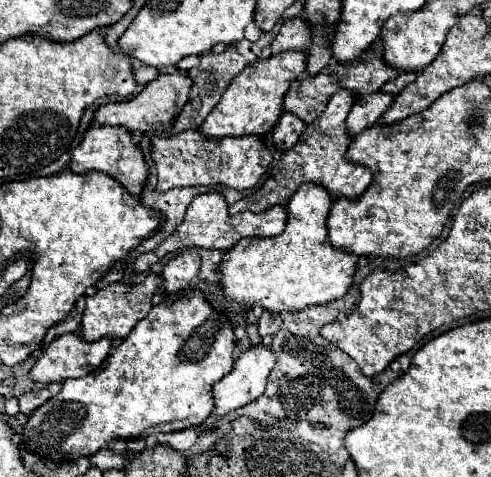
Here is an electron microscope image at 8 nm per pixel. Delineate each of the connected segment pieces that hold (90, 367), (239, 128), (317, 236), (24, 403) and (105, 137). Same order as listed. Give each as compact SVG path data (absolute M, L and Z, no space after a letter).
M74 333L60 335L42 351L38 361L30 369L30 379L40 381L40 383L62 383L64 379L70 379L70 377L84 377L84 375L92 373L108 357L110 347L112 347L110 339L100 339L100 341L94 341L94 343L86 343Z
M286 51L280 55L272 55L264 61L256 61L246 67L234 81L230 81L226 93L220 103L210 111L210 117L200 127L200 133L206 139L222 139L222 137L240 137L240 135L266 135L274 123L280 119L284 107L282 99L290 89L290 83L298 79L306 71L306 53L304 51Z
M302 185L286 205L286 229L276 237L250 237L224 253L218 265L218 281L224 299L252 309L256 303L268 313L298 313L310 305L326 305L342 299L352 285L356 255L334 251L328 241L326 217L332 197L318 185Z
M44 387L40 391L30 391L30 393L24 393L18 403L20 403L20 411L24 415L30 415L34 409L38 409L38 405L42 405L46 399L50 399L50 391Z
M94 125L84 133L82 143L72 153L70 169L80 175L84 175L88 171L102 171L102 173L110 175L112 179L118 179L120 185L132 195L142 193L146 177L148 177L146 161L144 161L142 153L138 151L138 147L132 143L130 131L126 131L124 127L108 127L108 125Z

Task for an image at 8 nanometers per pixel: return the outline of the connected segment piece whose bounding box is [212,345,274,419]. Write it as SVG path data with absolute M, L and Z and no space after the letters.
M262 345L244 351L236 359L234 369L212 387L212 397L216 403L214 415L222 419L230 411L258 399L266 389L266 379L272 367L274 355L268 347Z

